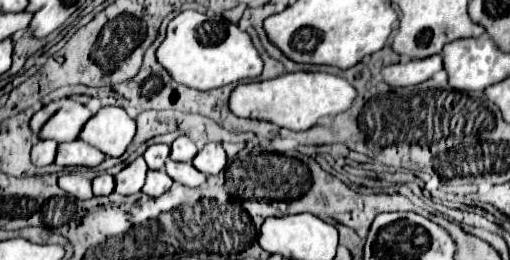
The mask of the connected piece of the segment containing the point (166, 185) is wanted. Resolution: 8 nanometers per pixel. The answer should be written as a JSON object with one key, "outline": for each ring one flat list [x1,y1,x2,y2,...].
{"outline":[[148,171,148,177,146,177,146,183,142,187,142,191,150,197,158,197,162,193,166,193,170,187,172,187,172,179,162,171]]}

